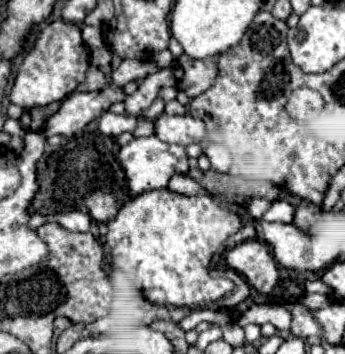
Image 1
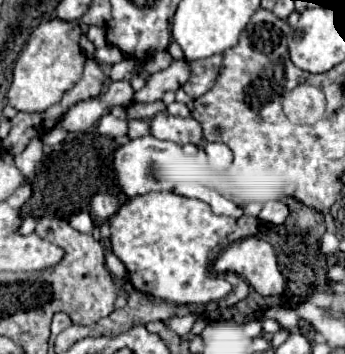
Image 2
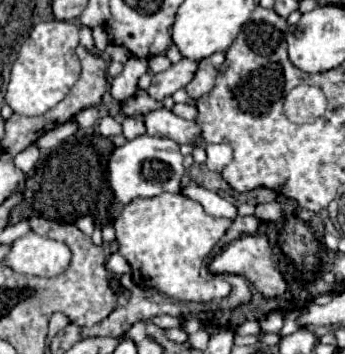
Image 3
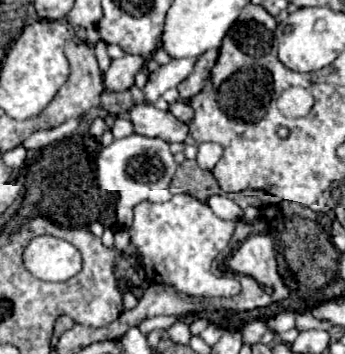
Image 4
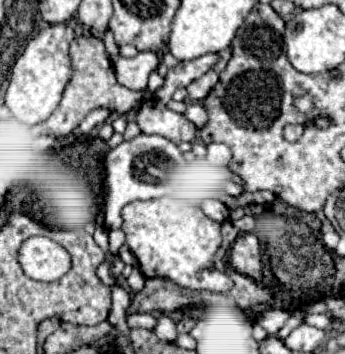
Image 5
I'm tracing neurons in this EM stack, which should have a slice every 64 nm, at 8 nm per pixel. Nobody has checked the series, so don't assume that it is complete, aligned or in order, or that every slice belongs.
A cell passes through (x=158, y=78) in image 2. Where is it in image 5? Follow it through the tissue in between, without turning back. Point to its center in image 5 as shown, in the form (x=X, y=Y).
(x=185, y=72)

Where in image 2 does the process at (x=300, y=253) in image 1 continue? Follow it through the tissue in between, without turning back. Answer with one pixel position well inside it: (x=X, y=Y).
(x=330, y=243)

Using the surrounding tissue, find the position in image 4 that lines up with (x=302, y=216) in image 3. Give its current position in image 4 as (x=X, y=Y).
(x=311, y=217)

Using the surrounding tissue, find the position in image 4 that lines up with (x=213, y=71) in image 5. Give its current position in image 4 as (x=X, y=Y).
(x=204, y=70)

